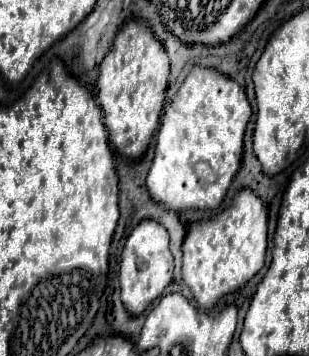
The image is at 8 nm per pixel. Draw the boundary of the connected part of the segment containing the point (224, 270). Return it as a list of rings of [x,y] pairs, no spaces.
[[[243,187],[235,193],[231,205],[207,221],[193,221],[187,227],[183,239],[183,283],[191,289],[191,295],[199,307],[207,309],[217,303],[219,297],[241,289],[265,263],[267,251],[267,205],[251,189]]]

